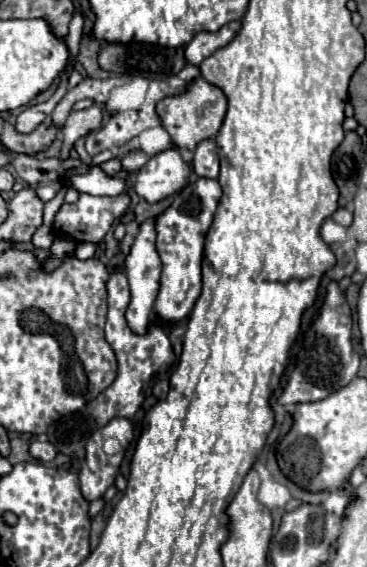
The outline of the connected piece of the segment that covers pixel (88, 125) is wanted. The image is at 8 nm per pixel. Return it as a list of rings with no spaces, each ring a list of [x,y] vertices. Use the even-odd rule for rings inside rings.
[[[96,104],[90,106],[90,108],[86,108],[86,110],[80,110],[80,112],[72,110],[70,116],[66,118],[66,124],[64,124],[64,130],[62,130],[63,144],[60,158],[62,160],[68,159],[72,144],[78,138],[82,138],[82,136],[98,130],[102,126],[102,118],[104,118],[102,108],[96,106]]]

